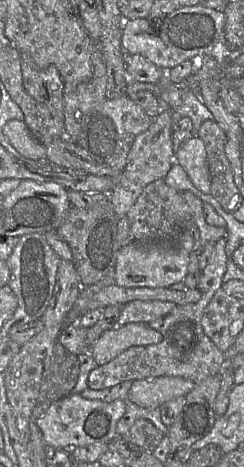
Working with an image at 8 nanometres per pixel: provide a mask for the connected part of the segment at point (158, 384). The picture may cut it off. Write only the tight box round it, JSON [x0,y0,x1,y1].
[128,376,195,409]

